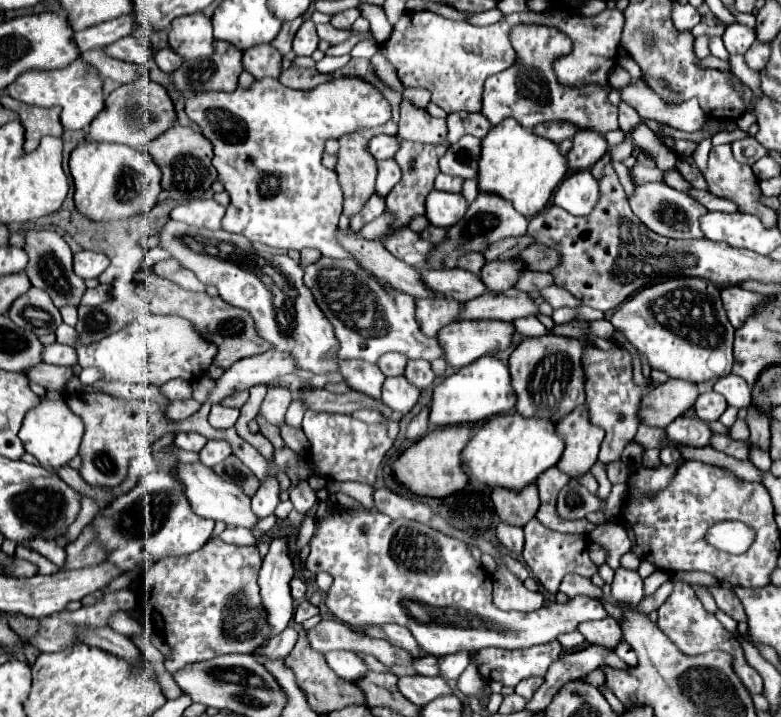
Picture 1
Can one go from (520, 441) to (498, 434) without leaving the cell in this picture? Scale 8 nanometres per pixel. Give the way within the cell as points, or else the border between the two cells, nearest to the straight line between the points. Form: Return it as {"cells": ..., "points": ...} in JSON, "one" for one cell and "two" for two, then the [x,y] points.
{"cells":"one","points":[[509,438]]}

